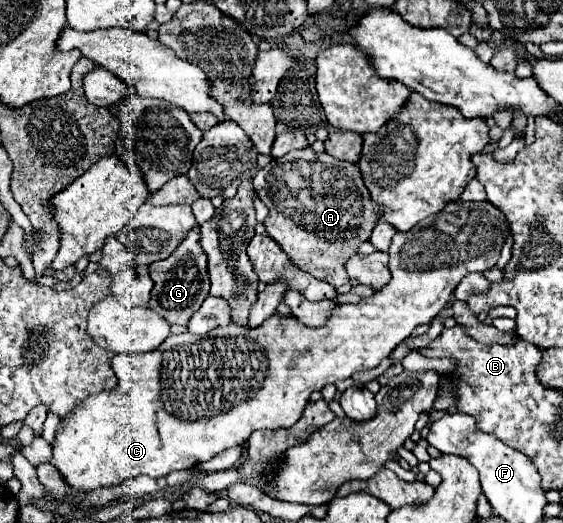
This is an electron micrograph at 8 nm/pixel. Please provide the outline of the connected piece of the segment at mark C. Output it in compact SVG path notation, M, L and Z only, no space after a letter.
M449 202L441 212L427 216L425 220L421 220L411 232L403 232L403 234L395 234L389 246L389 268L391 268L391 282L387 284L387 288L383 288L381 292L377 292L371 298L365 298L363 302L357 304L339 304L333 308L331 316L327 318L325 326L321 328L309 328L305 324L301 324L293 314L289 316L281 316L281 314L273 314L269 316L259 328L241 328L235 324L229 324L225 328L215 328L203 336L195 336L191 332L185 334L171 334L167 336L167 340L153 352L145 352L145 354L115 354L111 360L111 368L117 374L117 386L111 392L105 394L95 394L89 396L87 400L83 400L83 404L79 404L79 408L73 408L71 414L67 414L61 422L59 428L55 432L55 442L53 442L53 458L49 460L49 464L53 464L59 474L63 476L63 480L73 488L73 490L83 490L83 492L91 492L95 488L107 488L107 486L119 486L127 480L133 480L137 476L149 476L149 478L165 478L167 474L175 472L175 470L187 470L193 468L197 464L203 464L207 460L211 460L213 456L221 454L227 448L233 448L237 444L243 444L249 440L251 432L259 430L259 428L269 428L269 430L277 430L277 428L291 428L303 414L307 400L311 396L311 392L321 390L325 384L333 384L337 380L347 380L353 372L359 370L371 370L375 366L379 366L379 362L383 358L387 358L391 354L391 350L401 344L403 340L409 338L409 334L413 332L415 326L419 324L429 324L441 310L443 306L449 302L455 284L459 284L459 280L469 274L469 272L485 272L489 268L495 266L501 246L505 242L509 228L507 228L507 220L505 216L489 202Z

